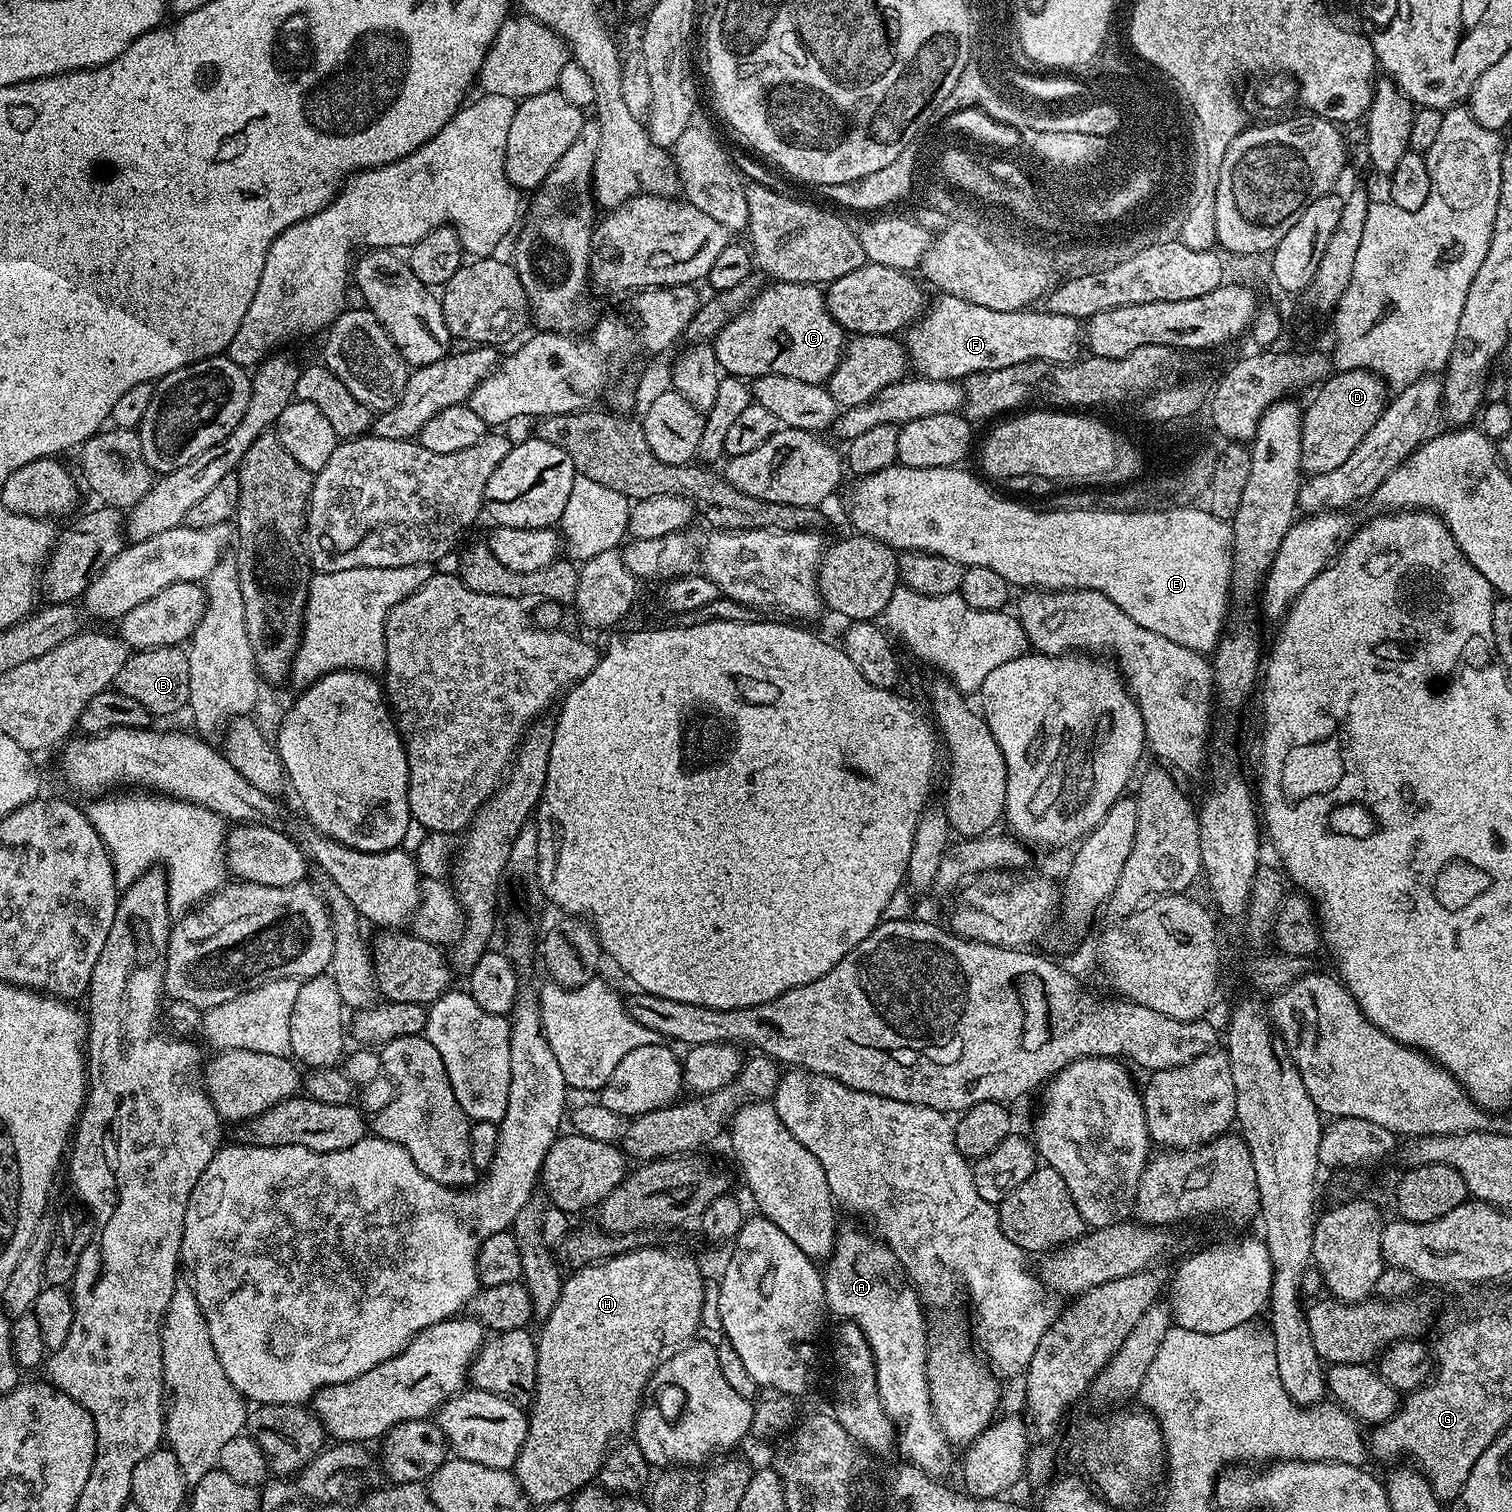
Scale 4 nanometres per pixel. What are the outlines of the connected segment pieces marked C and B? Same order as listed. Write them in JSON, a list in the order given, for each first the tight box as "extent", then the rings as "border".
[{"extent":[714,282,846,385],"border":[[[772,282],[761,287],[740,313],[714,337],[716,357],[729,376],[786,375],[823,385],[844,357],[846,333],[828,309],[825,293],[814,284]]]},{"extent":[114,647,190,718],"border":[[[183,647],[146,648],[129,655],[128,661],[118,670],[114,681],[115,691],[142,702],[153,718],[172,716],[175,712],[185,711],[190,698],[190,662]]]}]

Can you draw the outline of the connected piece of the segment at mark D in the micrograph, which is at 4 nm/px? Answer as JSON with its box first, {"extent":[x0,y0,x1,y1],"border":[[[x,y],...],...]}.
{"extent":[1301,370,1386,477],"border":[[[1336,370],[1327,381],[1321,384],[1311,393],[1312,401],[1308,408],[1302,412],[1302,440],[1301,440],[1301,469],[1309,477],[1318,474],[1330,474],[1370,434],[1370,426],[1378,422],[1378,418],[1384,413],[1386,403],[1386,385],[1375,372],[1358,370]]]}

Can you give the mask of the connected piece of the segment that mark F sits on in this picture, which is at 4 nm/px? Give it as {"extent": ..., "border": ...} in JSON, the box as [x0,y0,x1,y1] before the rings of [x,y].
{"extent":[906,294,1081,382],"border":[[[940,294],[935,298],[937,300],[927,305],[920,319],[906,332],[911,367],[926,378],[960,382],[976,372],[1002,370],[1018,362],[1049,360],[1055,364],[1070,364],[1081,355],[1081,321],[1066,318],[1066,314],[1047,310],[999,312],[953,296]]]}

